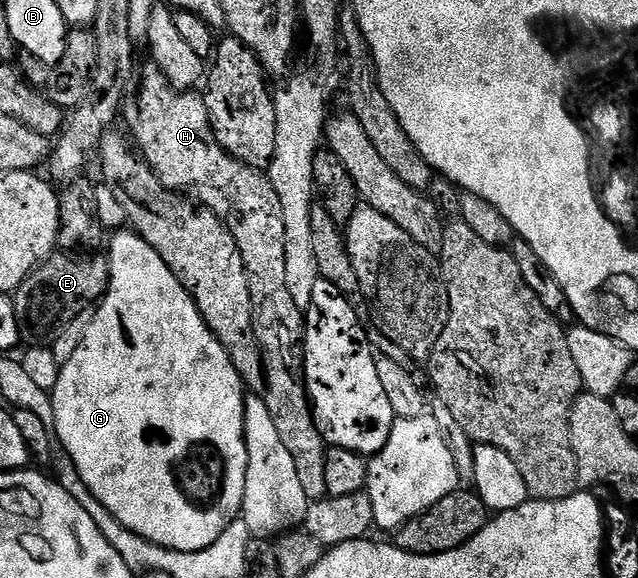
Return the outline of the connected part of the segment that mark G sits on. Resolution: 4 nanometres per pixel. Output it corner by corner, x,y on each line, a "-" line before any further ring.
118,230
113,233
112,239
109,241
108,259
110,262
110,287
106,289
106,295
104,299
97,305
96,311
93,313
92,319
88,327
86,327
86,333
84,338
80,342
80,346
76,350
76,354
72,354
72,358
67,364
61,365
61,372
59,374
59,380
56,382
56,386
52,391
52,399
54,401
54,417
56,418
56,436
62,439
62,444
66,447
68,455
74,459
74,468
78,471
79,476
83,482
86,483
87,488
98,499
97,503
107,509
107,511
115,516
124,526
128,526
128,530
132,530
136,534
140,534
148,542
153,544
159,544
165,548
171,548
177,552
195,552
196,550
204,550
208,546
212,546
216,542
216,538
220,538
220,534
224,534
224,530
233,520
239,519
242,510
242,499
244,498
244,490
246,489
246,471
250,463
248,462
248,450
246,449
246,405
244,403
244,381
242,375
236,370
236,366
230,360
229,354
226,353
226,347
218,341
213,332
210,331
209,326
205,322
205,318
202,316
202,311
198,309
193,297
190,296
190,292
182,281
178,278
178,273
173,272
169,265
166,264
164,258
160,256
157,250
153,248
144,237
139,236
137,231
134,230

